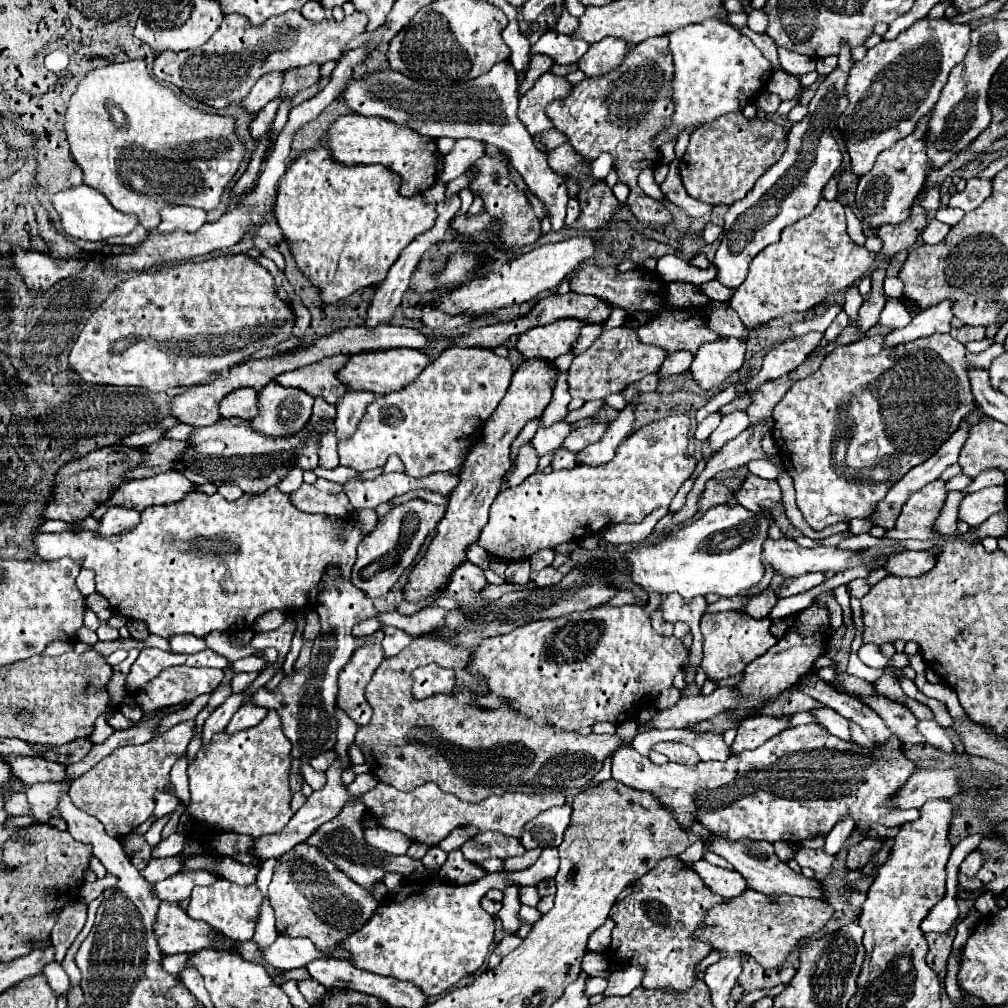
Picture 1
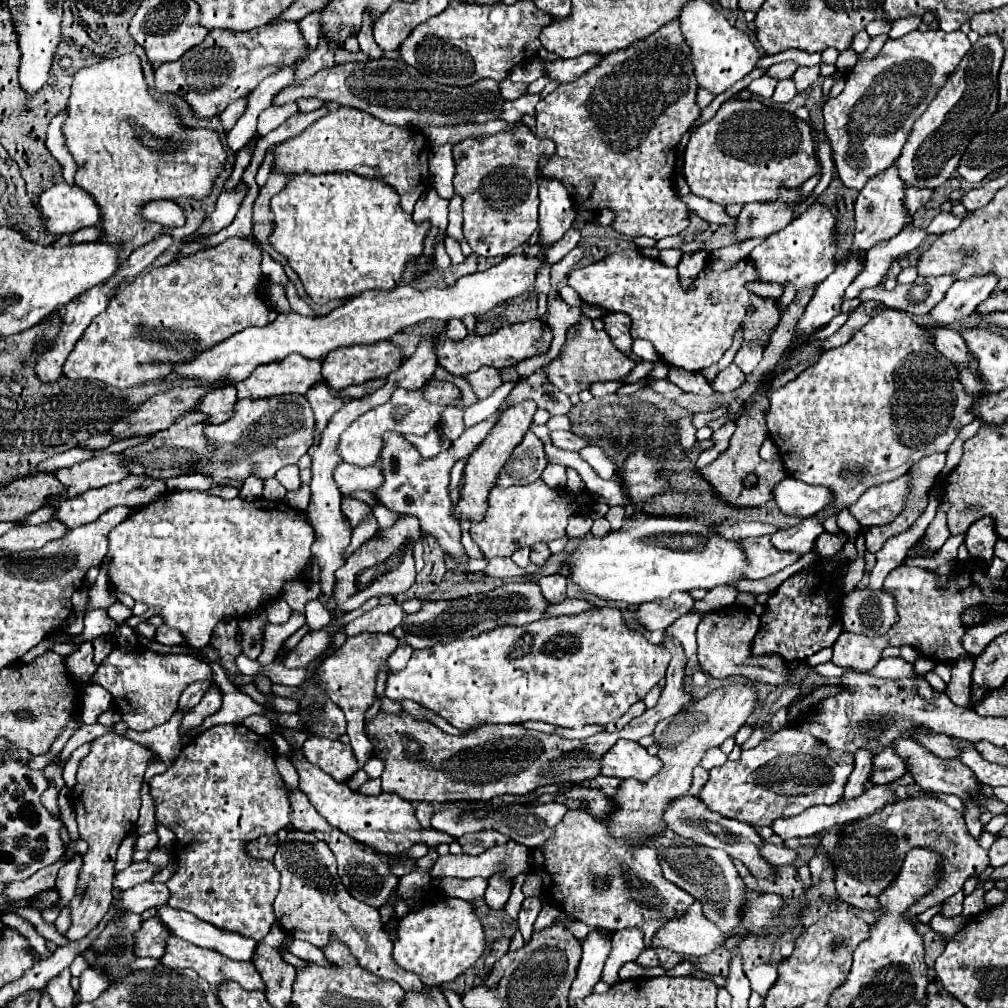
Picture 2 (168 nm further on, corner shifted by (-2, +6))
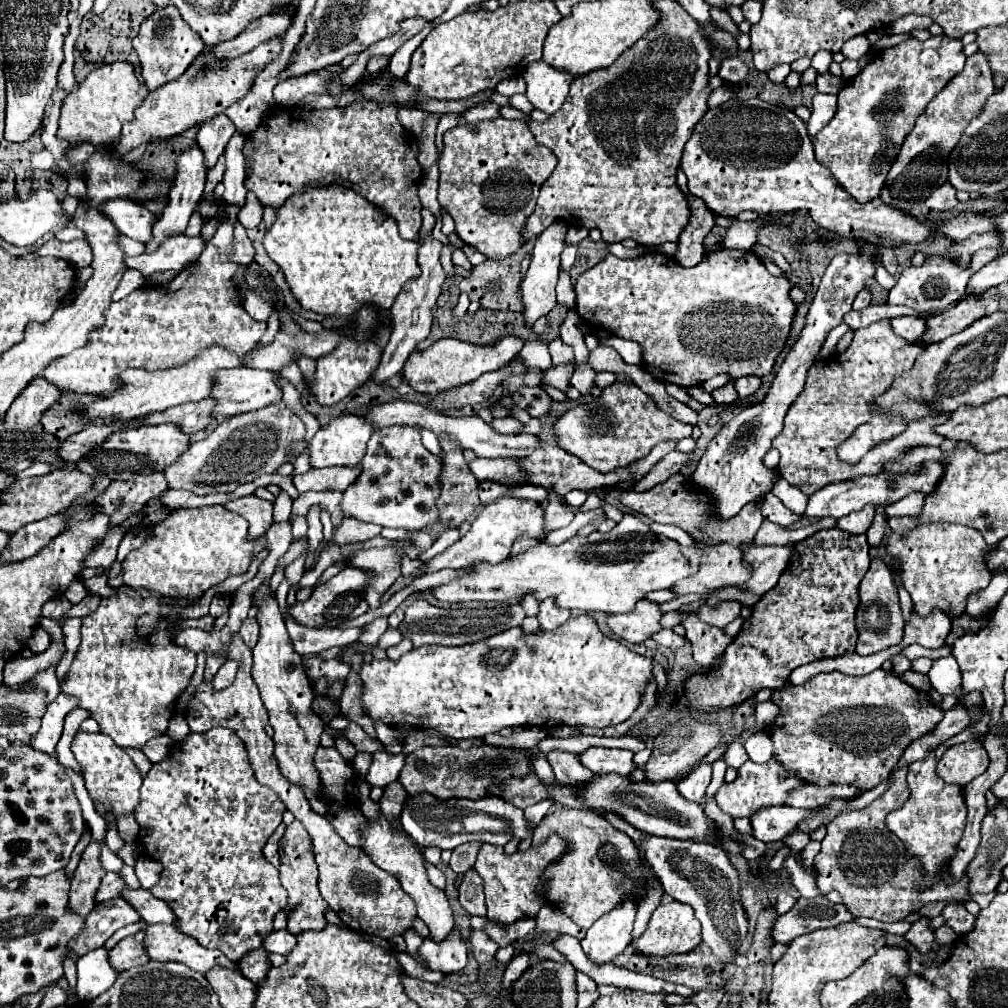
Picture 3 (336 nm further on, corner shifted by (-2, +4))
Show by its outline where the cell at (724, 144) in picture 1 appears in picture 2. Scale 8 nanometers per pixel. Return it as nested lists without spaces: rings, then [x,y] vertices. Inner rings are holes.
[[[729,99],[715,117],[691,133],[683,173],[691,193],[727,207],[733,203],[777,201],[781,187],[799,189],[809,177],[819,173],[819,163],[807,121],[755,99]]]

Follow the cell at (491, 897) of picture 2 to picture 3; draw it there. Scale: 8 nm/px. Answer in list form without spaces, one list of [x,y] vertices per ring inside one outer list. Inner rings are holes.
[[[551,835],[547,843],[541,847],[529,847],[525,853],[513,853],[505,855],[503,847],[495,845],[483,845],[477,863],[473,869],[483,877],[485,881],[485,901],[487,901],[487,917],[499,919],[503,923],[513,923],[517,919],[525,917],[535,917],[537,911],[545,905],[545,895],[543,895],[543,883],[541,883],[541,873],[549,863],[553,863],[563,851],[567,843],[561,841],[559,835]]]

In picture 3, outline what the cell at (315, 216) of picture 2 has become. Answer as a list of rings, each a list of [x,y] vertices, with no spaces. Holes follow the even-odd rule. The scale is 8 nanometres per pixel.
[[[345,185],[305,187],[297,195],[291,195],[277,215],[279,217],[267,231],[263,245],[267,255],[285,273],[285,279],[303,309],[311,309],[321,315],[351,317],[357,309],[361,309],[361,305],[371,303],[377,309],[387,311],[401,293],[405,281],[421,275],[417,267],[417,251],[421,243],[417,239],[401,239],[397,221],[391,215],[373,207],[353,189],[345,189]]]

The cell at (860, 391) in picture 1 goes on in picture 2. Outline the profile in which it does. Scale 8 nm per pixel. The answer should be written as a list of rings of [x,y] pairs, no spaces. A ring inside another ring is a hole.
[[[883,309],[873,315],[871,321],[863,325],[849,343],[837,349],[827,349],[813,367],[805,369],[795,381],[789,381],[785,387],[777,389],[769,401],[769,437],[779,447],[779,457],[787,473],[807,485],[825,485],[837,493],[837,505],[833,505],[833,509],[823,509],[823,513],[803,519],[799,529],[787,529],[771,535],[773,547],[779,551],[797,553],[799,557],[809,553],[817,535],[825,531],[821,527],[823,515],[833,515],[847,509],[865,493],[865,489],[901,477],[909,471],[909,465],[917,463],[929,453],[947,451],[959,429],[973,421],[973,417],[969,417],[973,397],[961,389],[957,373],[953,373],[953,363],[933,349],[925,329],[915,325],[907,313],[897,309]],[[909,393],[915,395],[915,403],[903,405],[903,397]]]

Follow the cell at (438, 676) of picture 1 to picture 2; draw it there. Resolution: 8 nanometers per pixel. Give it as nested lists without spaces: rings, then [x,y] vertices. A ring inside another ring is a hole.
[[[601,607],[569,617],[539,619],[523,627],[497,627],[471,639],[413,651],[413,657],[401,671],[391,671],[387,675],[385,695],[395,703],[411,699],[435,711],[457,729],[473,729],[483,723],[515,725],[525,721],[545,721],[575,729],[585,725],[605,727],[617,721],[665,677],[669,661],[669,651],[659,649],[641,633],[625,627],[619,609]]]

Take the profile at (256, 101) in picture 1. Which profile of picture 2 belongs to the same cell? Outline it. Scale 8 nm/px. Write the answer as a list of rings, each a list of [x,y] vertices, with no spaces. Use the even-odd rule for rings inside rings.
[[[241,97],[241,99],[233,101],[233,103],[231,103],[231,105],[229,105],[221,115],[219,115],[223,129],[229,131],[229,129],[237,123],[237,119],[243,115],[245,109],[247,109],[247,97]]]

